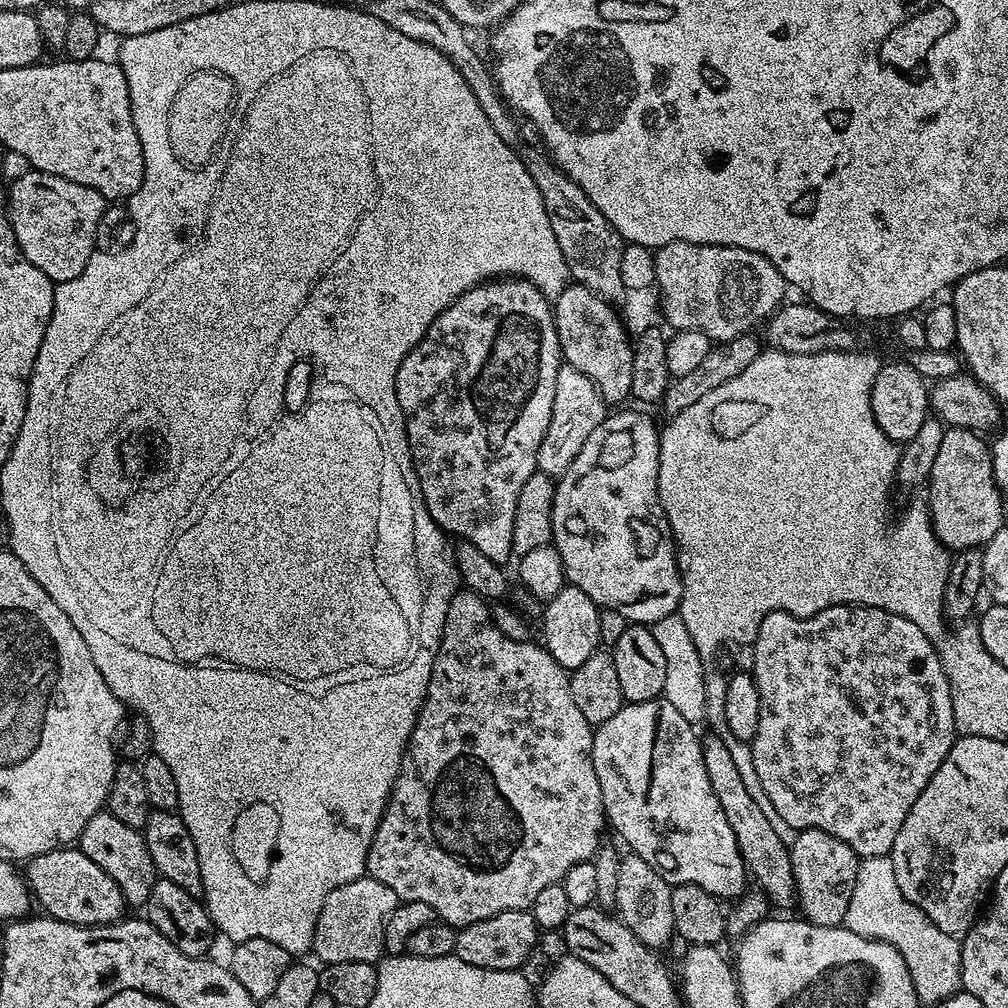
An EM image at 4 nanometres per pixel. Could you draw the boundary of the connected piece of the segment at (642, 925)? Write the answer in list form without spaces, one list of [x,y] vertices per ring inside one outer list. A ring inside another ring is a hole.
[[[628,854],[620,861],[618,870],[618,888],[615,911],[625,926],[638,937],[640,941],[653,950],[673,939],[676,927],[674,926],[674,910],[670,906],[670,894],[673,885],[669,884],[659,872],[655,872],[641,856]]]

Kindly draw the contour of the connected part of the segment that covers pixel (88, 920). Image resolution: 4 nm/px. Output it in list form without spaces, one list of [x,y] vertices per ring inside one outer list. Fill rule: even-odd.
[[[58,847],[46,854],[33,856],[26,864],[26,879],[35,903],[39,907],[41,904],[45,908],[41,909],[53,920],[96,928],[100,924],[115,924],[117,920],[125,919],[126,905],[122,890],[118,890],[118,882],[114,882],[114,878],[110,878],[110,874],[106,874],[106,870],[102,870],[102,866],[90,862],[90,858],[86,858],[86,854],[82,854],[79,847]]]

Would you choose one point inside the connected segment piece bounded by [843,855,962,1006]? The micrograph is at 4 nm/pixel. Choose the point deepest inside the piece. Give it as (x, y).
(878, 910)

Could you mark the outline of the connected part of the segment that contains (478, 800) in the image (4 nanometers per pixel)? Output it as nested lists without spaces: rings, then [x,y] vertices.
[[[458,590],[454,598],[450,598],[450,610],[446,610],[444,633],[434,658],[428,693],[416,719],[412,737],[408,739],[408,749],[404,751],[392,797],[384,807],[378,830],[370,842],[367,875],[382,882],[382,886],[390,886],[397,901],[426,902],[426,906],[436,911],[439,919],[457,930],[506,910],[531,909],[534,898],[538,898],[538,893],[545,886],[561,883],[570,866],[593,859],[602,845],[600,835],[604,828],[606,832],[602,786],[598,786],[598,774],[592,761],[593,725],[588,724],[582,710],[574,706],[574,694],[570,694],[568,685],[569,673],[549,654],[547,648],[532,643],[528,640],[513,642],[506,638],[506,634],[502,634],[492,620],[489,601],[477,593]]]

